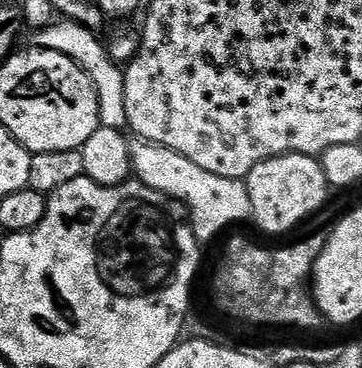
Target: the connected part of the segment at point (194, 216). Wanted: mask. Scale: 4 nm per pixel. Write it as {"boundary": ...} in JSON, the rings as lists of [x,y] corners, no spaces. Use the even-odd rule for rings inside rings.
{"boundary":[[[138,141],[132,151],[132,173],[136,181],[147,184],[147,188],[155,188],[155,192],[163,192],[184,207],[198,243],[206,244],[228,226],[236,222],[248,223],[252,219],[251,196],[242,179],[215,176],[215,172],[207,172],[207,168],[199,168],[199,164],[187,160],[187,156],[179,156],[179,152],[171,152],[171,148],[163,148],[154,142]]]}

